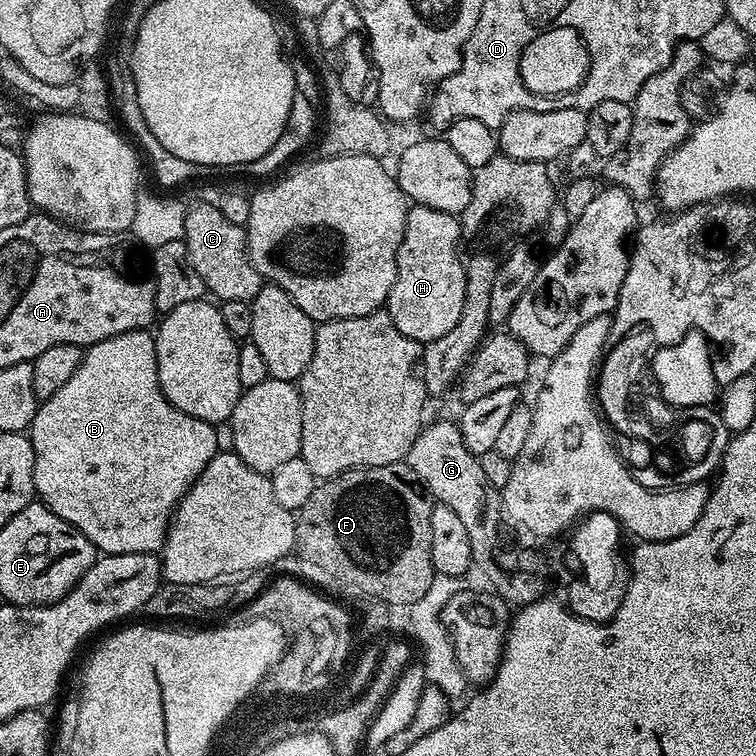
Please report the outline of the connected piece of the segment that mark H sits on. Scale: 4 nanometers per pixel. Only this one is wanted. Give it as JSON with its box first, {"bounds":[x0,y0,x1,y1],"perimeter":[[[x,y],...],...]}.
{"bounds":[386,204,466,345],"perimeter":[[[421,204],[409,207],[404,237],[396,255],[394,286],[386,305],[390,318],[394,318],[394,326],[398,326],[406,338],[414,338],[425,345],[454,330],[466,298],[466,274],[458,247],[460,243],[459,216],[430,210],[430,206]]]}

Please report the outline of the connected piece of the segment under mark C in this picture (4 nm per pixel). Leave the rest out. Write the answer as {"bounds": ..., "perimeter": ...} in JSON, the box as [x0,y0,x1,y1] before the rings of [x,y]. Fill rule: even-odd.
{"bounds":[182,204,263,302],"perimeter":[[[215,204],[191,205],[186,211],[185,230],[182,237],[187,246],[188,257],[198,276],[202,278],[205,289],[218,298],[219,301],[246,301],[251,302],[258,291],[263,288],[263,276],[258,274],[248,254],[247,231],[239,224],[227,221],[220,208]]]}

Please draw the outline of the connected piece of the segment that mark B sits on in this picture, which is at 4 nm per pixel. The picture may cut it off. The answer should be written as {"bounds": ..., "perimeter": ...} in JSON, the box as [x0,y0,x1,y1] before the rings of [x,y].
{"bounds":[30,331,217,556],"perimeter":[[[151,331],[123,332],[117,336],[106,338],[102,342],[91,345],[85,351],[82,362],[74,374],[70,374],[70,382],[62,386],[62,390],[54,393],[49,400],[43,401],[36,409],[36,417],[30,429],[30,439],[34,450],[34,486],[39,503],[45,504],[58,518],[70,522],[101,553],[109,556],[118,554],[134,554],[135,552],[159,553],[164,547],[164,539],[168,537],[168,525],[172,522],[172,513],[180,505],[180,500],[192,489],[192,483],[199,478],[202,470],[216,456],[217,429],[205,420],[194,418],[182,410],[178,410],[168,401],[158,378],[158,362],[156,361],[156,338]]]}

